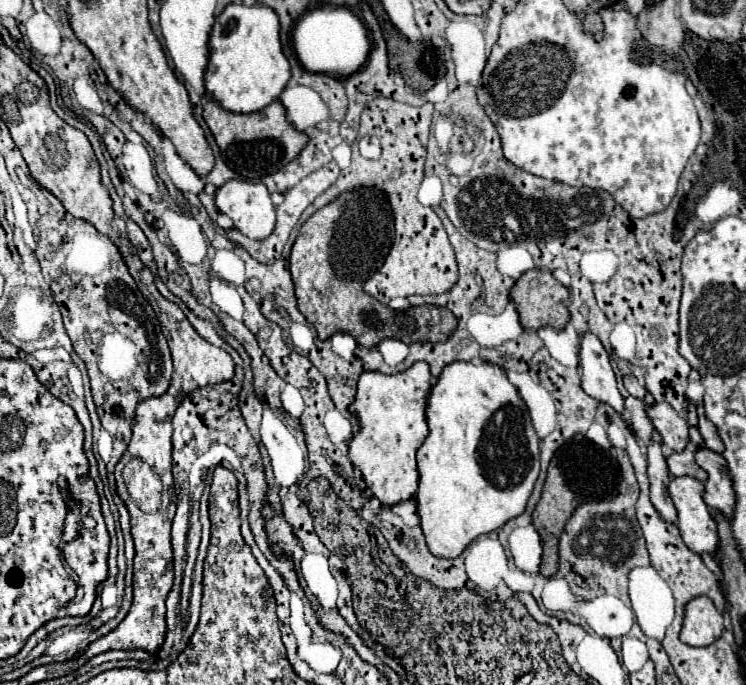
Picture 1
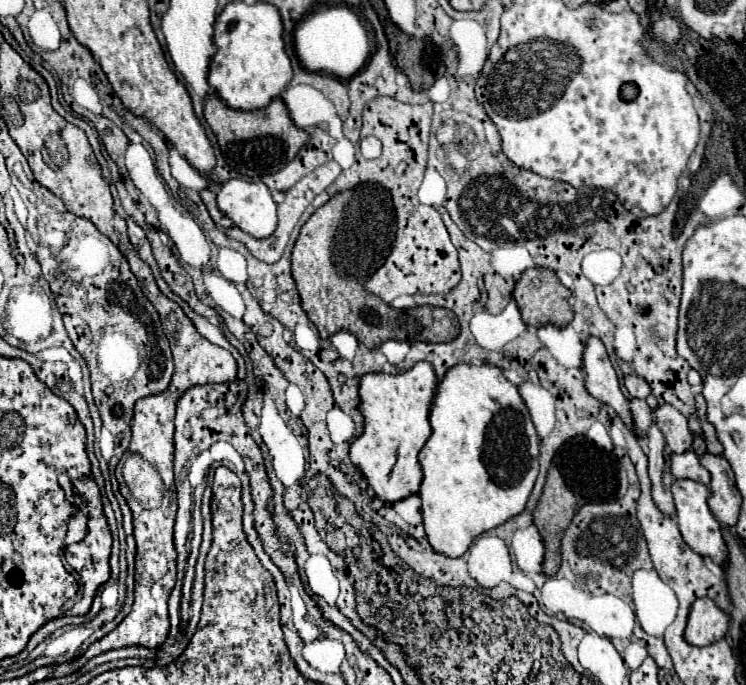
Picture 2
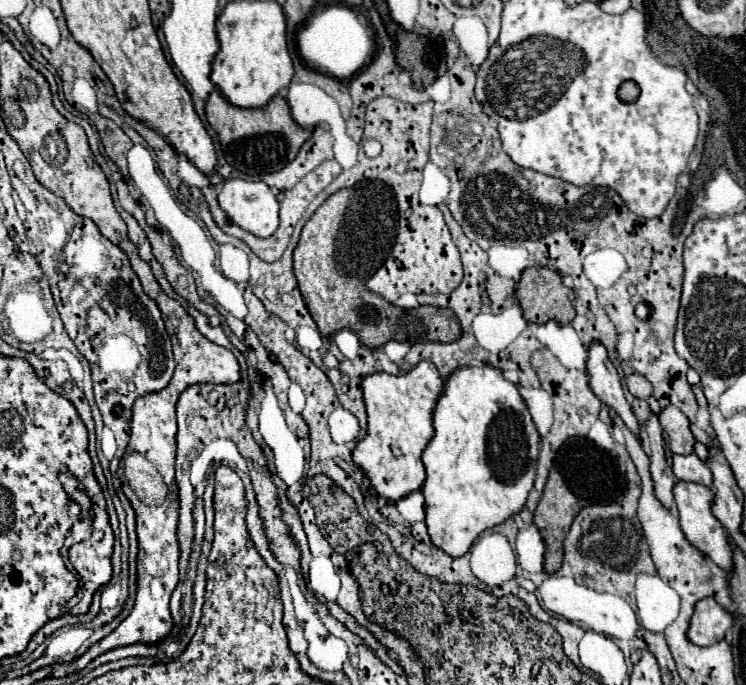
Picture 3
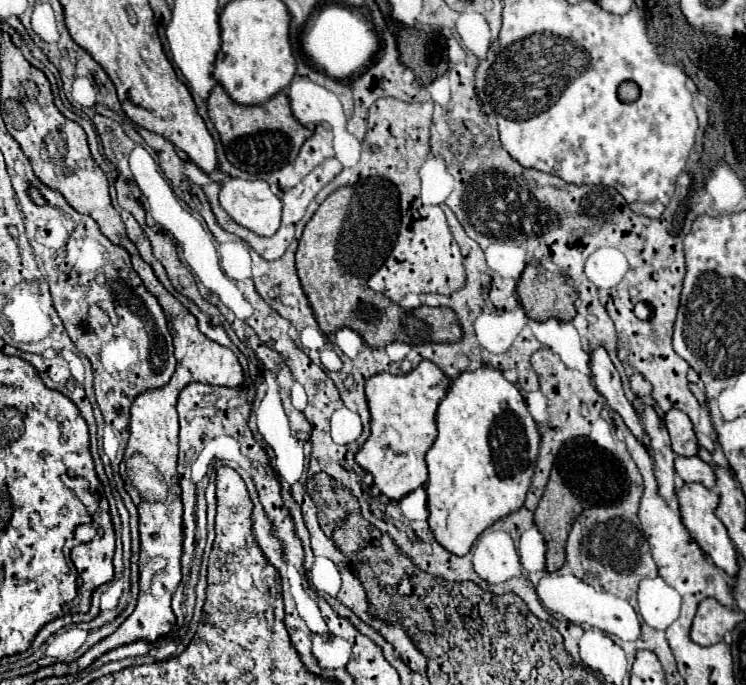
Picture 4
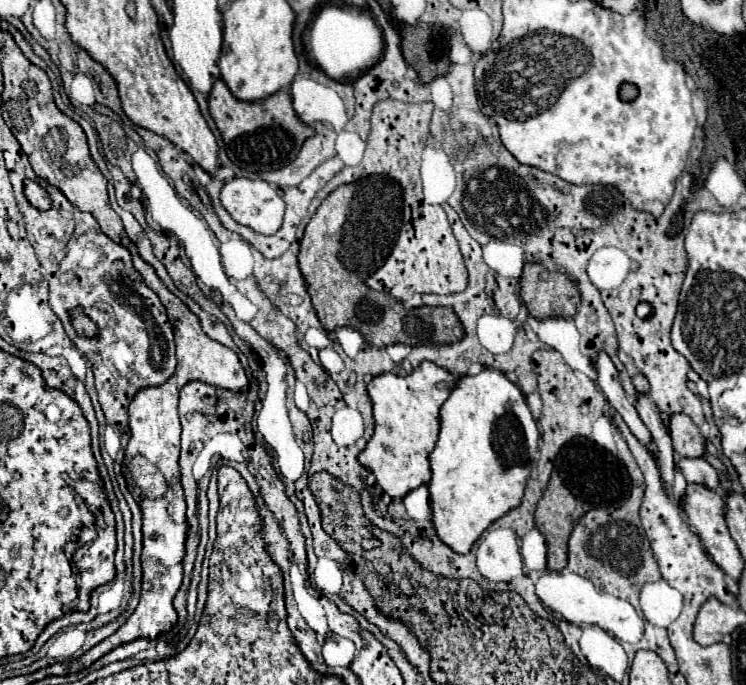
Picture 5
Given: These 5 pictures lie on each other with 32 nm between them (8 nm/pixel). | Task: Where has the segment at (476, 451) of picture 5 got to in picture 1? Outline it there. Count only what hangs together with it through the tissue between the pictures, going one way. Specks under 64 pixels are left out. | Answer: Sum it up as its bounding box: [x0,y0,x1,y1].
[418,364,540,558]

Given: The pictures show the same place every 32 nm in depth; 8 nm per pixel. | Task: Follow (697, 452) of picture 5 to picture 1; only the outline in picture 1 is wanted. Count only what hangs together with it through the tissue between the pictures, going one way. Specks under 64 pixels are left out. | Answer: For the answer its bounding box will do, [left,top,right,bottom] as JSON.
[648,402,688,452]

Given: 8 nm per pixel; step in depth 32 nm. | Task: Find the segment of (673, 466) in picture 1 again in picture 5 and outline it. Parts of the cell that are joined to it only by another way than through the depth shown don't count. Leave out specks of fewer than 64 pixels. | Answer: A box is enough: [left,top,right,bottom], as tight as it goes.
[678,458,720,488]

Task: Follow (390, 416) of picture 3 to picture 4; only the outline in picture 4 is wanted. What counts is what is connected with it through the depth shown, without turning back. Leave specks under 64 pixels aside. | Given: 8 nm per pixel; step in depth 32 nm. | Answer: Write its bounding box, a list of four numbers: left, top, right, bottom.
[356,360,452,500]

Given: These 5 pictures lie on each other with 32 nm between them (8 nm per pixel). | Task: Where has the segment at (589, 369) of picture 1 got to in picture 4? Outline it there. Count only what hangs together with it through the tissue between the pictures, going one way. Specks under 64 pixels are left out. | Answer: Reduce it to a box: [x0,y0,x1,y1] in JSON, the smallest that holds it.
[590,348,646,440]

